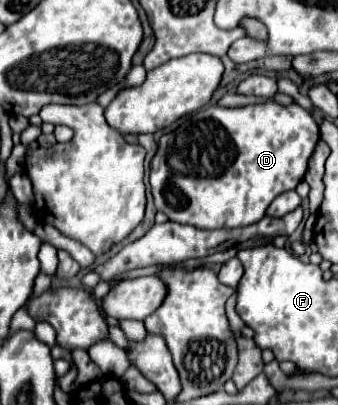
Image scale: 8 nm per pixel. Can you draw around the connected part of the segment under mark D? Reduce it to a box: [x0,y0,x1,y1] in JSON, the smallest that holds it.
[150,102,320,230]

